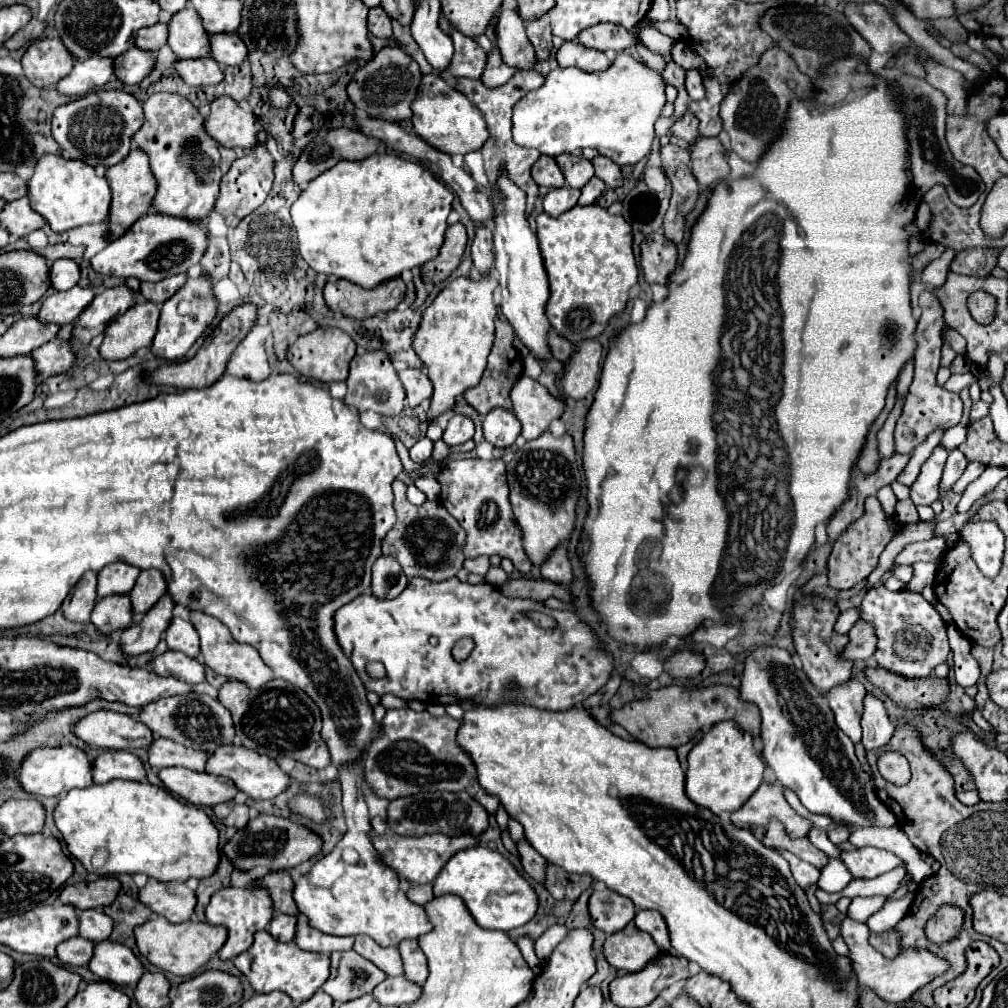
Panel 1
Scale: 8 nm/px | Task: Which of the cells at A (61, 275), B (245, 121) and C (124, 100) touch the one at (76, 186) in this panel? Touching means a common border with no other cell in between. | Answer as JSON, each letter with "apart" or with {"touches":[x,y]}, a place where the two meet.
{"A":"apart","B":"apart","C":{"touches":[79,159]}}

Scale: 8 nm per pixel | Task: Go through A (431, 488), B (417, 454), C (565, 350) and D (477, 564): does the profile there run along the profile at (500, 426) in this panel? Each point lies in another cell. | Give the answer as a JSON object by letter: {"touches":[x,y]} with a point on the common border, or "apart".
{"A":"apart","B":"apart","C":"apart","D":"apart"}

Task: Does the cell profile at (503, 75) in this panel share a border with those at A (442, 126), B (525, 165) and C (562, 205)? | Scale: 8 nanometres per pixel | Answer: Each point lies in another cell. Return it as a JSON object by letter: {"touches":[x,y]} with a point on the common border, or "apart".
{"A":"apart","B":{"touches":[499,85]},"C":"apart"}

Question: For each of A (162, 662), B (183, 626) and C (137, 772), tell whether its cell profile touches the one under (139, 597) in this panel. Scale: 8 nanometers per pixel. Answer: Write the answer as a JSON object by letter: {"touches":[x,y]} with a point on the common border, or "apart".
{"A":"apart","B":"apart","C":"apart"}

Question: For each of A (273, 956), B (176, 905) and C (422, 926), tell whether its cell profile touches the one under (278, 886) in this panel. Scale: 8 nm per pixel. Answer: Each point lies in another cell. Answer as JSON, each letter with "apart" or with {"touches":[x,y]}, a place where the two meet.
{"A":"apart","B":"apart","C":{"touches":[294,900]}}

